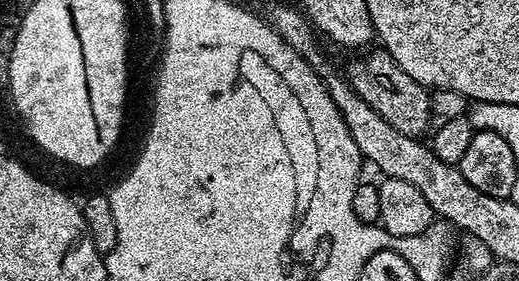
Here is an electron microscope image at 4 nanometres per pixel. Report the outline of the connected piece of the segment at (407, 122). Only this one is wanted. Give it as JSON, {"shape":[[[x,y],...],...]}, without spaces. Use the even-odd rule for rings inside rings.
{"shape":[[[384,50],[377,52],[366,51],[365,60],[357,60],[347,71],[347,79],[350,87],[357,92],[371,110],[375,110],[389,123],[399,130],[399,134],[420,137],[425,127],[431,124],[431,92],[424,84],[415,82],[395,58]],[[429,124],[429,125],[428,125]]]}

